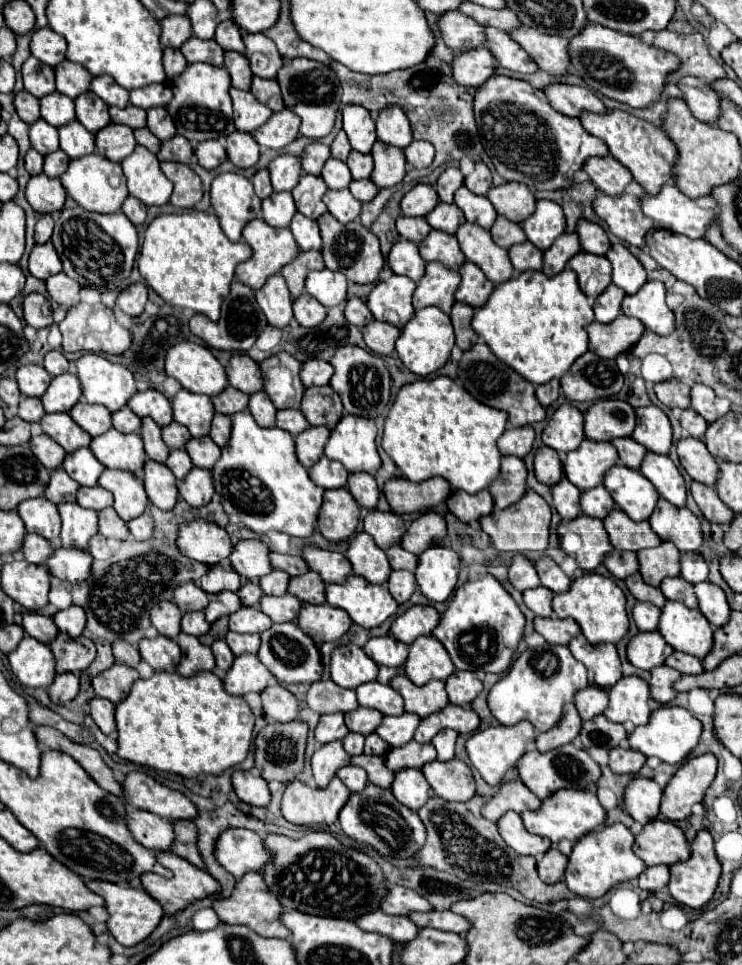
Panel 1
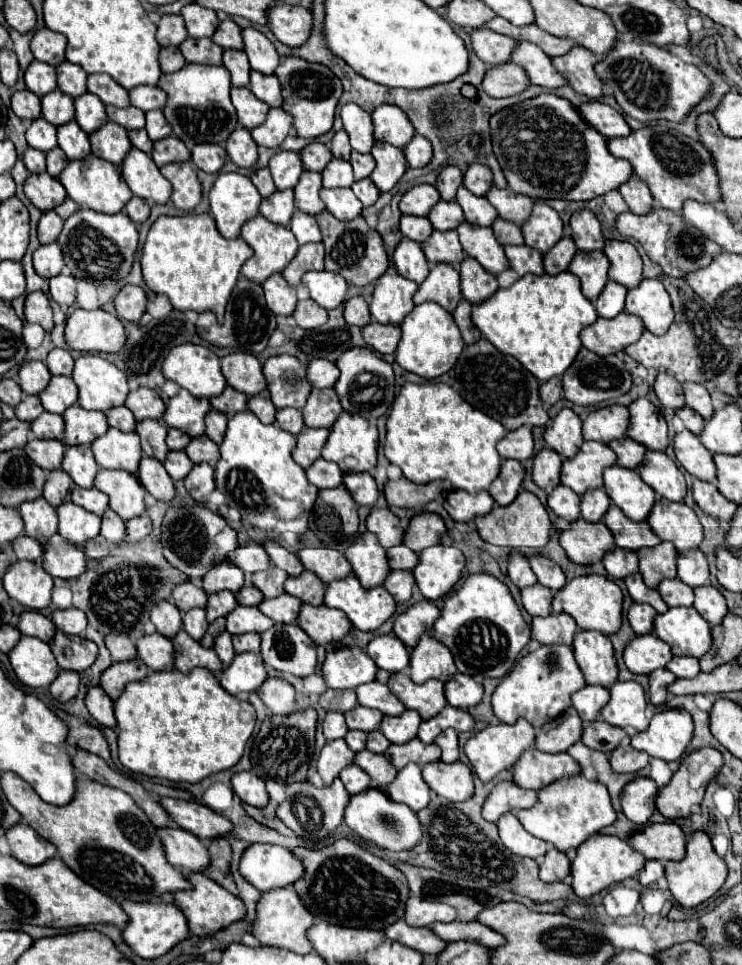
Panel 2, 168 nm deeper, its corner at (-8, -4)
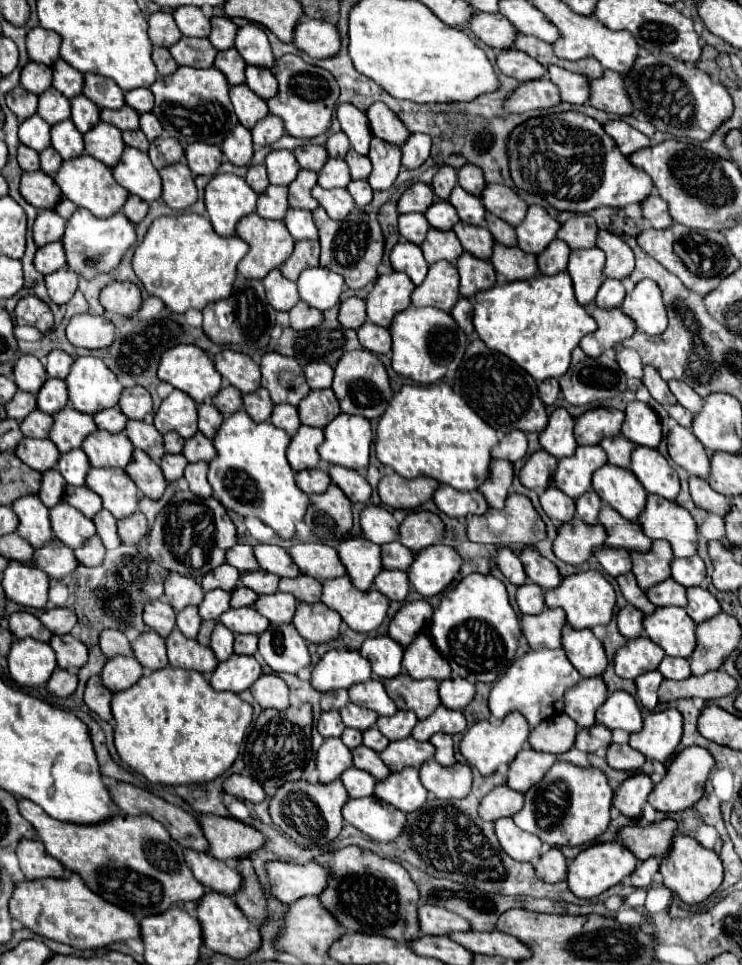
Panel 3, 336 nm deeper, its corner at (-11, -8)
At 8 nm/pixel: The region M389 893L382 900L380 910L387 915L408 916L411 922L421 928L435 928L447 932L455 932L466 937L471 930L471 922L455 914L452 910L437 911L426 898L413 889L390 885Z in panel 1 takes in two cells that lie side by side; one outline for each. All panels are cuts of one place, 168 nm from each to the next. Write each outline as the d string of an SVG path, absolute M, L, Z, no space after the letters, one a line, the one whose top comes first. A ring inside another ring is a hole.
M390 885L389 893L382 900L380 910L387 915L408 916L415 912L431 913L435 907L413 889Z
M452 910L428 912L415 912L408 915L409 920L421 928L435 928L447 932L455 932L459 936L466 937L467 932L471 930L471 922L455 914Z

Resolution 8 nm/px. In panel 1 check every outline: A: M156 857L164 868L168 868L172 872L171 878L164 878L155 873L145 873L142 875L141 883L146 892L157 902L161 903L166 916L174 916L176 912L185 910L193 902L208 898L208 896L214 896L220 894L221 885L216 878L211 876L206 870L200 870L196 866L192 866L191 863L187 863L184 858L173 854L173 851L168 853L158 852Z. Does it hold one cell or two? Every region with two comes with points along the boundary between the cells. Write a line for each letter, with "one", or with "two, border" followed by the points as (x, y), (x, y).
A: one

